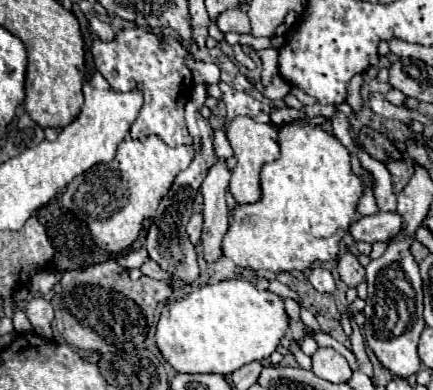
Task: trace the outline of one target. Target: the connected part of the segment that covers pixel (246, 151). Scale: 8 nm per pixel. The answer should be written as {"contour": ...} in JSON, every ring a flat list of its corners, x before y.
{"contour":[[238,116,236,120,226,124,226,136,228,136,234,156,238,160,236,168,232,170,230,192,238,204,254,204,256,200,260,200,260,170,262,170,262,166,266,162,280,158,278,128,274,124,260,124,248,116]]}

